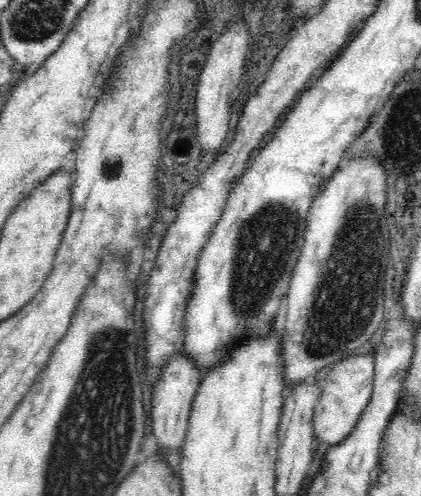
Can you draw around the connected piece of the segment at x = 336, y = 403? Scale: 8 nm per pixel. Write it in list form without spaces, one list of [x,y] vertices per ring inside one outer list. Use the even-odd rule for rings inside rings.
[[[368,350],[366,354],[352,354],[338,361],[326,374],[320,396],[313,410],[313,433],[319,442],[334,446],[351,433],[371,399],[374,377],[374,355],[368,354]]]

